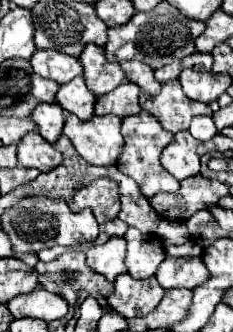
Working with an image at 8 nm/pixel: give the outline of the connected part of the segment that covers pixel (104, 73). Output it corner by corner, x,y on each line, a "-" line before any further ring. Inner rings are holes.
86,45
80,55
80,63
84,67
84,79
90,91
100,97
104,93
114,91
118,85
126,83
126,75
118,63
110,63
104,55
104,49
98,45

